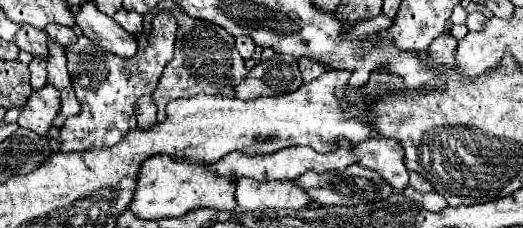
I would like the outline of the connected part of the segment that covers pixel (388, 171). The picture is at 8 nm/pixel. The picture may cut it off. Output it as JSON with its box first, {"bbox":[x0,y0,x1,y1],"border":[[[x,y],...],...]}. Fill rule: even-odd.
{"bbox":[356,138,408,190],"border":[[[374,138],[356,146],[358,164],[378,172],[394,190],[408,186],[408,170],[404,166],[404,150],[396,140]]]}

